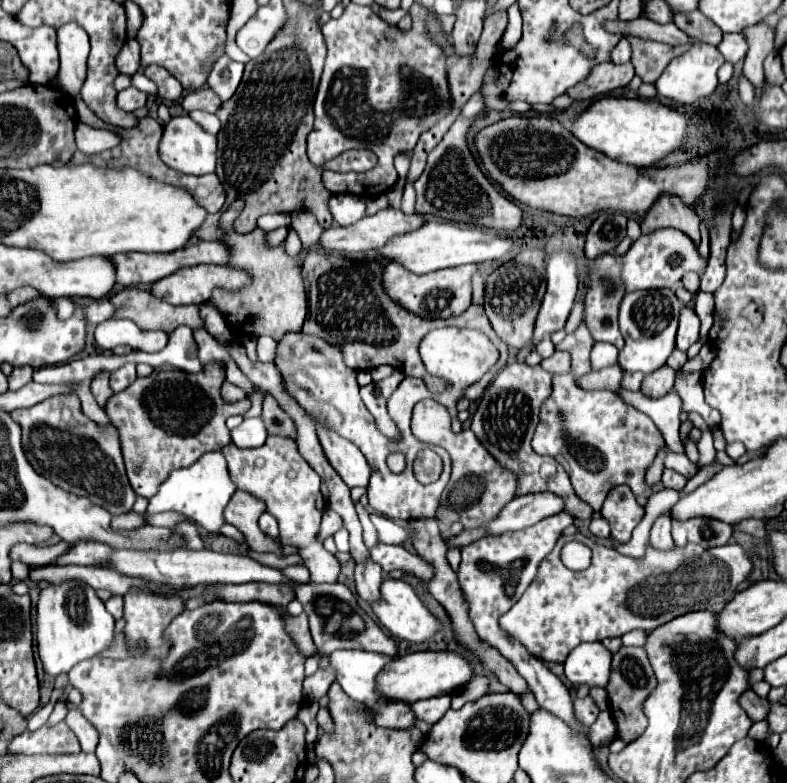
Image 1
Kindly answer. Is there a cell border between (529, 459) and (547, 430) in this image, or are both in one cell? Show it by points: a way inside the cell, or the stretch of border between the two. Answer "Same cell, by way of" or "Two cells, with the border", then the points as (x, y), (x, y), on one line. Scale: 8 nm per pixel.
Two cells, with the border (552, 375), (552, 394), (541, 406), (539, 423), (537, 424), (531, 446), (537, 454), (547, 455), (557, 460), (567, 471), (575, 494), (593, 508)

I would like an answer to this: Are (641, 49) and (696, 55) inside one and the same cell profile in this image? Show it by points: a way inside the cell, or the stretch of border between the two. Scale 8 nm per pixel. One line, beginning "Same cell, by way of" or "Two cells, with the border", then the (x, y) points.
Two cells, with the border (655, 83), (657, 78), (660, 78), (661, 74), (666, 70), (669, 62), (672, 62), (674, 57), (684, 54), (690, 48), (690, 45)

